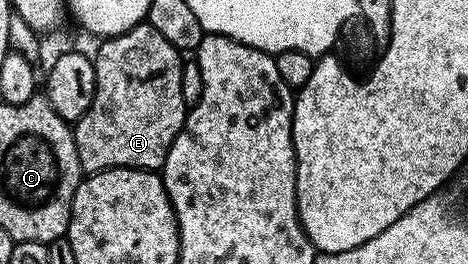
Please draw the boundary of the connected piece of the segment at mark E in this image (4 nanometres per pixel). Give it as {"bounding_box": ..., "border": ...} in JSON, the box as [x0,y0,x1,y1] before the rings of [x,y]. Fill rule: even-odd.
{"bounding_box":[74,22,189,173],"border":[[[147,22],[134,26],[121,36],[109,36],[97,52],[94,52],[96,66],[96,89],[94,102],[81,120],[75,121],[74,135],[80,159],[81,173],[105,172],[107,168],[163,169],[166,154],[174,138],[182,130],[189,105],[182,98],[182,70],[186,63],[179,48],[175,48],[154,26]]]}

